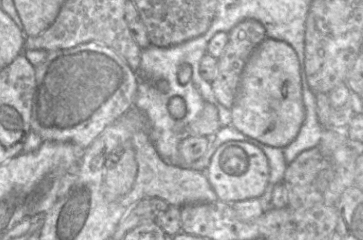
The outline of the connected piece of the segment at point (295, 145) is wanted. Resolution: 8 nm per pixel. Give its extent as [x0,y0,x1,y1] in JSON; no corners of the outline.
[283,72,324,164]

